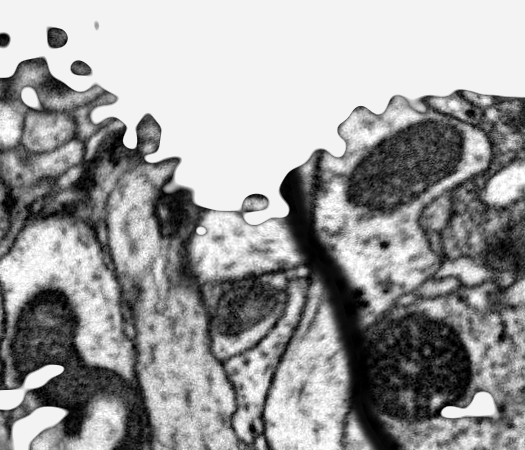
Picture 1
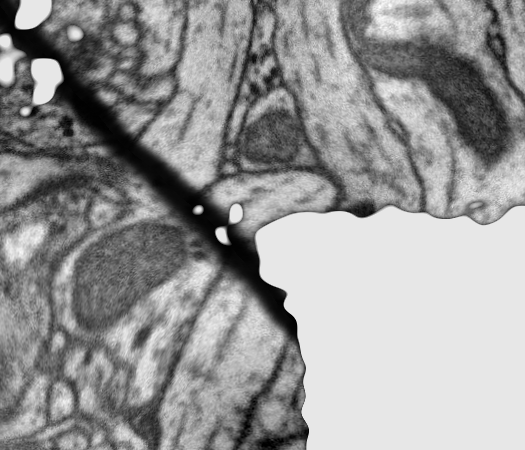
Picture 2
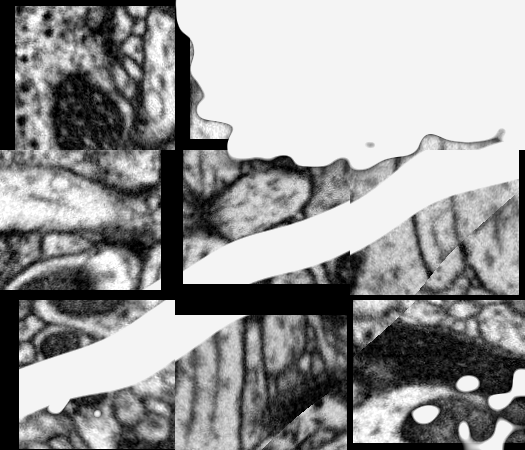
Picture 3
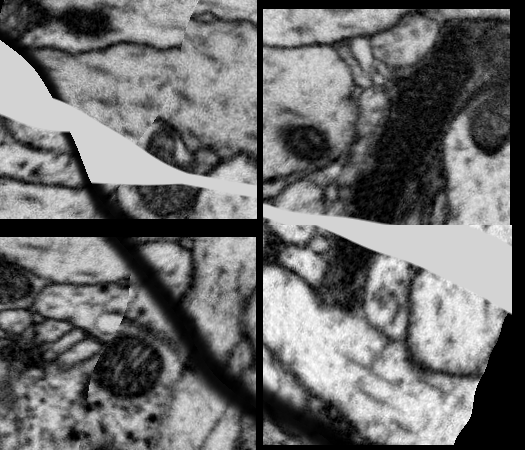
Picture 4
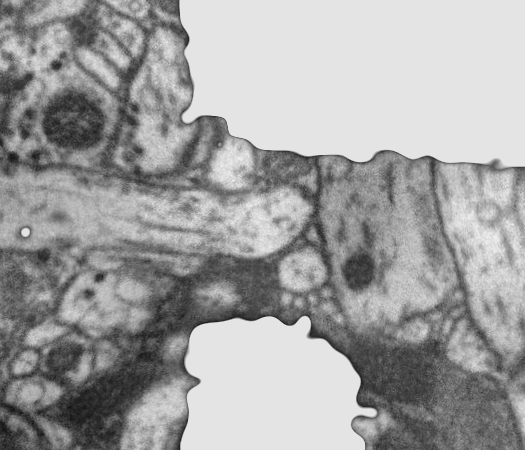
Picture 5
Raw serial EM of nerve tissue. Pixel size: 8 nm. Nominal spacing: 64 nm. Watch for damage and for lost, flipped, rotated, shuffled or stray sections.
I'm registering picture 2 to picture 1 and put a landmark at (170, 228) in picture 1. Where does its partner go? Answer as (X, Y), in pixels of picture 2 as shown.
(365, 207)

